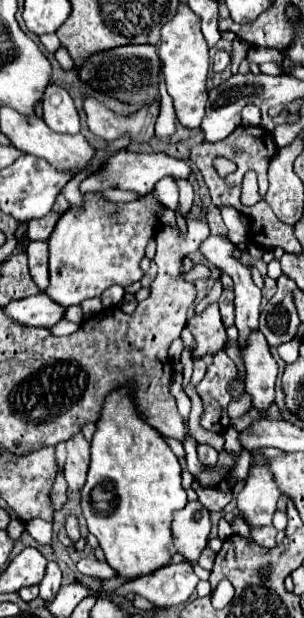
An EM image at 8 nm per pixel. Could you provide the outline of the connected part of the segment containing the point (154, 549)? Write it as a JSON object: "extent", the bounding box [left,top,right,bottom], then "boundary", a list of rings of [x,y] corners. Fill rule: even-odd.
{"extent":[81,381,187,577],"boundary":[[[125,381],[117,389],[113,389],[105,405],[101,409],[101,417],[95,423],[97,429],[91,439],[91,465],[87,473],[87,483],[81,491],[81,509],[87,519],[89,531],[97,537],[101,549],[105,551],[107,563],[119,573],[127,577],[149,575],[159,567],[167,565],[175,555],[175,547],[171,545],[171,521],[173,511],[183,509],[187,505],[185,489],[181,487],[181,465],[165,437],[155,431],[137,411],[133,397],[135,383]]]}

